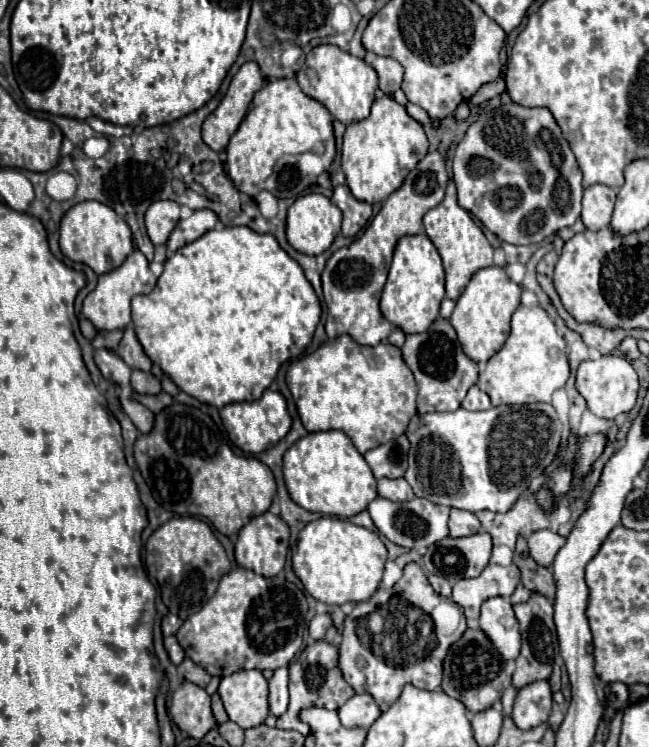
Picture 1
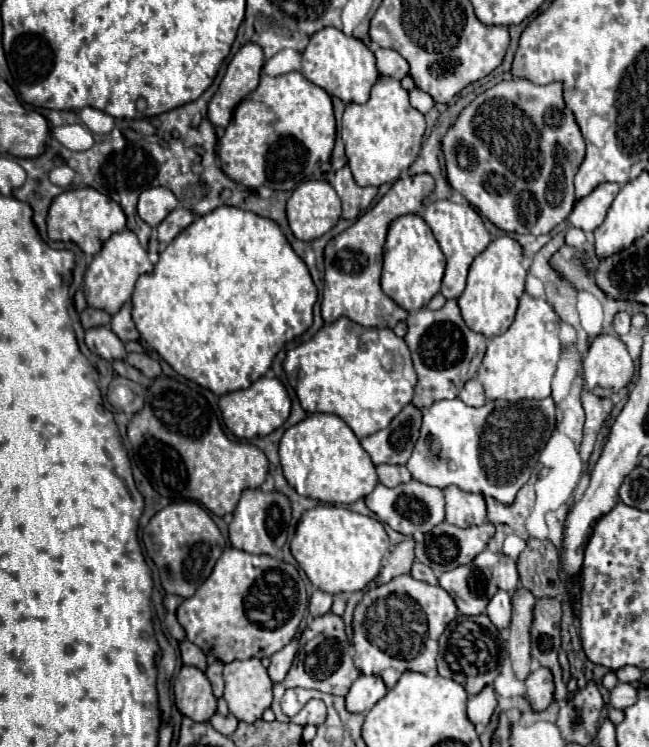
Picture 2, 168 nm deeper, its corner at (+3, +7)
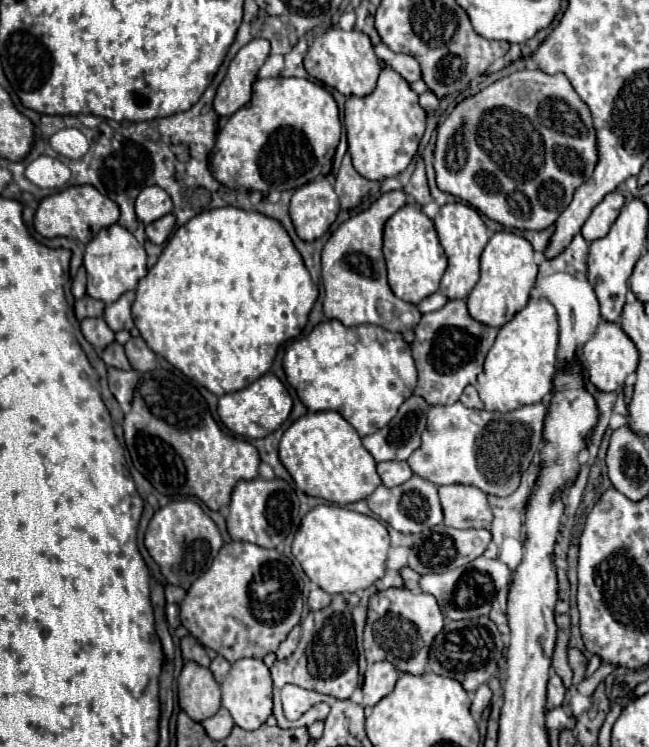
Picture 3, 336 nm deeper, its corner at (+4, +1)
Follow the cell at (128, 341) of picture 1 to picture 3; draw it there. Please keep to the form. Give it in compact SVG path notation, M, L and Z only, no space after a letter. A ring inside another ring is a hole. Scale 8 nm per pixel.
M126 291L126 293L120 295L118 301L106 305L106 309L104 309L104 319L106 319L106 323L108 323L108 327L110 327L112 331L120 331L120 329L130 331L130 329L134 327L132 315L130 315L132 301L134 301L134 291Z

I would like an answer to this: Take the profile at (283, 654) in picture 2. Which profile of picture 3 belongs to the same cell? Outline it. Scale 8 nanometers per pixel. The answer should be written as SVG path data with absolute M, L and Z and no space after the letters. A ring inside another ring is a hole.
M296 625L296 627L288 633L288 637L280 643L280 647L278 647L278 651L276 651L278 659L290 657L290 655L294 653L294 649L298 647L298 639L300 639L300 625Z

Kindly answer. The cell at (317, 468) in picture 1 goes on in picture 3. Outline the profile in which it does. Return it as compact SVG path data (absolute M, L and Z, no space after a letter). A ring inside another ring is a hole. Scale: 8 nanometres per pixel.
M316 411L296 419L280 439L280 461L306 495L322 497L336 505L368 499L382 483L376 473L376 461L364 449L360 435L336 411Z

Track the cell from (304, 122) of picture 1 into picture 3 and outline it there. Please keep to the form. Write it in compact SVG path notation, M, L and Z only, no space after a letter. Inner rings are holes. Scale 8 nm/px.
M298 77L256 79L250 103L238 109L234 115L230 115L222 131L218 133L210 159L210 169L212 175L228 187L244 187L260 193L292 191L310 183L322 173L322 165L332 155L332 149L336 151L340 131L342 125L338 117L338 105L322 83Z

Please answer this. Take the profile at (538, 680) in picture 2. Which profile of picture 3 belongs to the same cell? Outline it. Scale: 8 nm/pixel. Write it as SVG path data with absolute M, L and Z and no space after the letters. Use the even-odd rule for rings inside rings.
M552 673L550 681L548 681L548 703L546 703L548 711L562 705L564 693L566 693L566 687L562 685L562 679L560 679L556 673Z

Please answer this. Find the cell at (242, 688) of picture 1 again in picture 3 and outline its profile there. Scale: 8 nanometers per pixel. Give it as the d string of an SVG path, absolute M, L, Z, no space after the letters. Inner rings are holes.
M238 659L222 683L222 707L226 707L234 723L246 731L258 729L272 715L272 679L262 659Z

